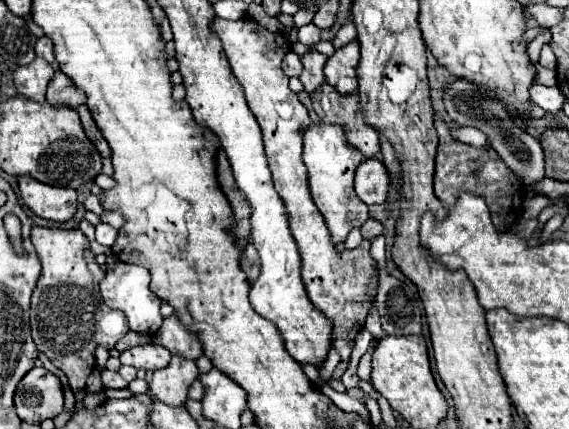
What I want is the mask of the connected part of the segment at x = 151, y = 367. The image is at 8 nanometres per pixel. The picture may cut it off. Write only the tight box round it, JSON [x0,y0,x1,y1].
[120,345,170,371]

